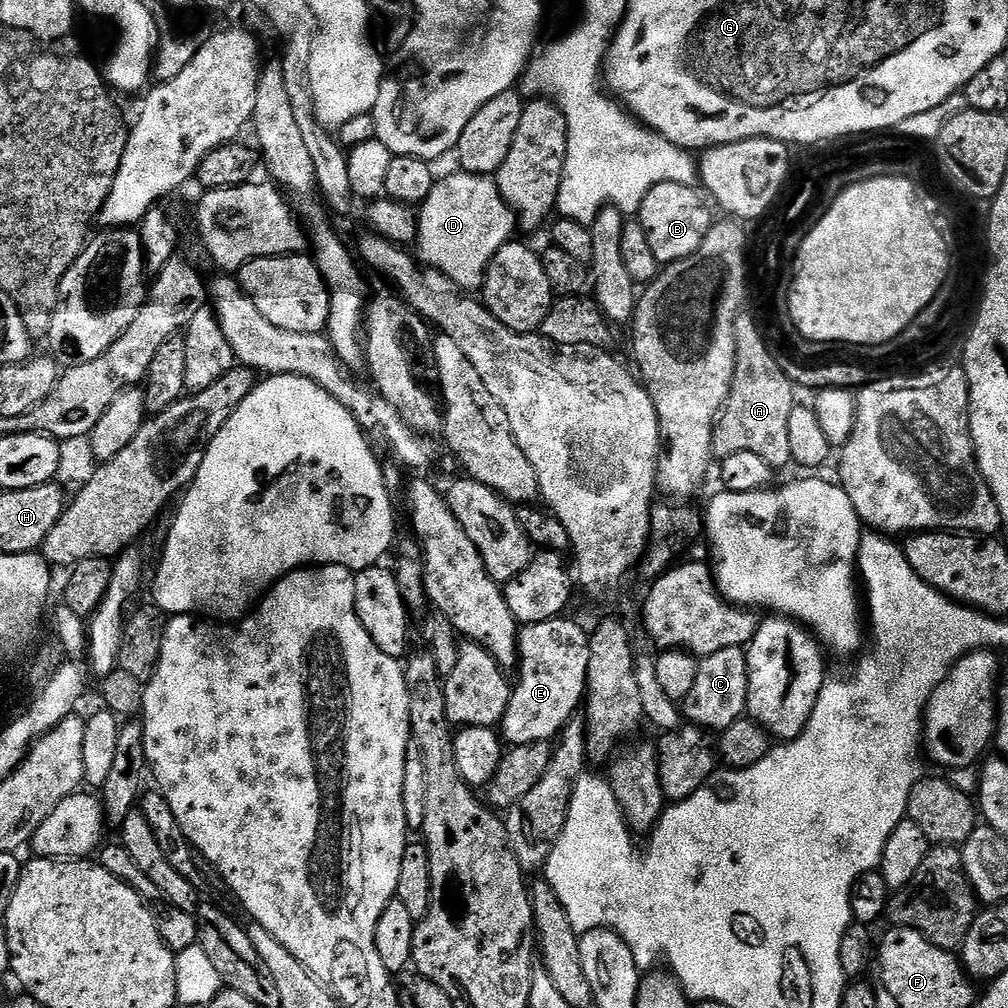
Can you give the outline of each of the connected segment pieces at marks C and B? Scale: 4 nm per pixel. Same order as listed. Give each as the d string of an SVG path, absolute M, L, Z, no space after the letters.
M745 649L718 650L718 654L703 657L698 663L698 675L690 694L682 701L682 716L689 724L712 734L734 726L748 710L748 658Z
M659 184L648 191L642 202L638 219L642 230L646 230L654 258L658 258L661 266L695 254L712 228L714 216L708 213L708 208L704 205L705 197L696 191L695 187L687 188L681 184Z

